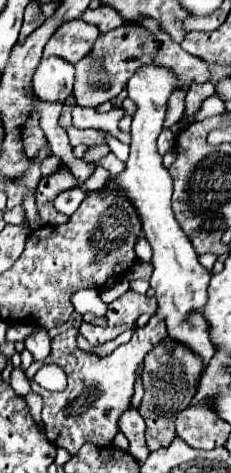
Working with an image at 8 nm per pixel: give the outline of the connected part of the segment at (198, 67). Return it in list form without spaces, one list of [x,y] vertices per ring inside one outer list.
[[[125,24],[117,30],[111,30],[107,34],[99,34],[93,52],[83,58],[81,62],[75,64],[75,88],[73,94],[77,98],[79,106],[99,106],[107,100],[113,100],[121,88],[127,84],[127,80],[131,78],[131,74],[143,66],[143,64],[163,64],[163,66],[171,66],[179,76],[181,76],[181,84],[179,88],[187,88],[193,82],[205,82],[209,80],[209,70],[207,70],[207,62],[203,62],[201,58],[191,56],[189,52],[185,52],[177,42],[173,42],[169,38],[169,34],[159,32],[159,34],[151,34],[141,26],[133,26],[133,24]]]

